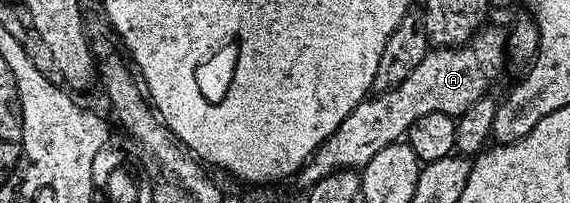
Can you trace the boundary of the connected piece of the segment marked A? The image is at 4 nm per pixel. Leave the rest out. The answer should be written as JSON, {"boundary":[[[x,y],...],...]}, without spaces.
{"boundary":[[[491,24],[476,31],[463,45],[429,49],[422,64],[418,64],[418,68],[414,68],[414,72],[410,72],[402,84],[365,98],[356,105],[354,112],[350,112],[350,116],[346,116],[346,120],[342,120],[342,124],[338,124],[334,133],[305,162],[304,169],[299,171],[301,187],[313,186],[318,180],[338,170],[362,168],[374,160],[382,148],[401,141],[418,116],[430,116],[430,112],[459,116],[466,112],[474,100],[485,97],[491,91],[488,89],[499,80],[504,62],[505,31]]]}

